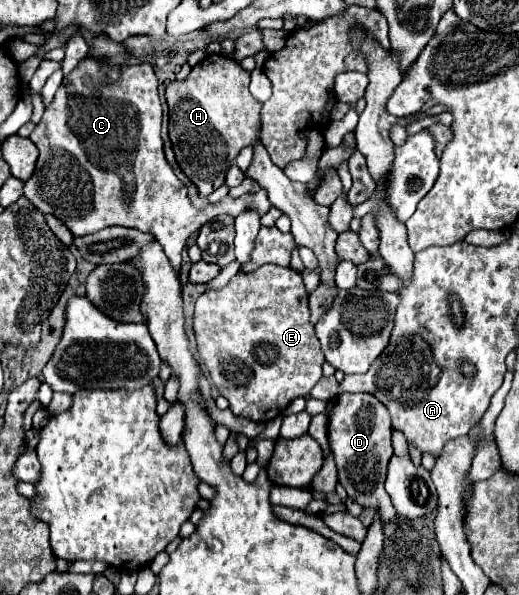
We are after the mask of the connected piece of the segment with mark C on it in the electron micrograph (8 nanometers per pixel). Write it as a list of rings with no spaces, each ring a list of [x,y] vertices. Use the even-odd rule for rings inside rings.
[[[83,58],[79,66],[73,70],[73,74],[63,80],[51,102],[51,108],[45,110],[41,122],[29,136],[33,144],[39,148],[39,160],[35,174],[31,176],[31,180],[25,182],[25,196],[43,214],[57,216],[73,232],[73,236],[93,234],[109,226],[129,226],[141,232],[151,232],[155,240],[163,246],[167,258],[175,262],[175,270],[179,270],[181,250],[187,238],[193,232],[197,232],[205,222],[219,214],[237,216],[247,206],[259,206],[261,216],[271,208],[271,204],[267,202],[267,194],[263,194],[263,188],[257,194],[247,194],[241,198],[225,196],[217,204],[209,204],[203,210],[193,208],[193,204],[187,198],[187,187],[179,182],[163,154],[161,102],[157,94],[157,76],[153,68],[149,64],[135,64],[123,70],[119,82],[101,84],[103,80],[105,68],[93,58]]]

